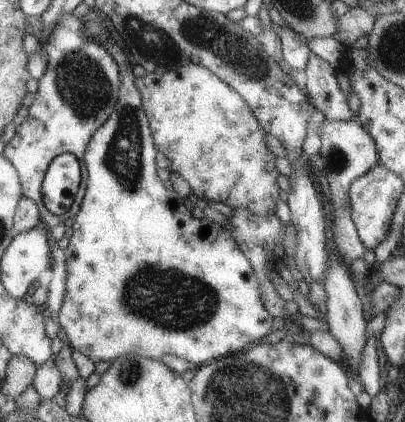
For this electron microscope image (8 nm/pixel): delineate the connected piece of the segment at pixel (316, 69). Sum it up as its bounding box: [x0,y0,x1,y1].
[305,52,355,120]

